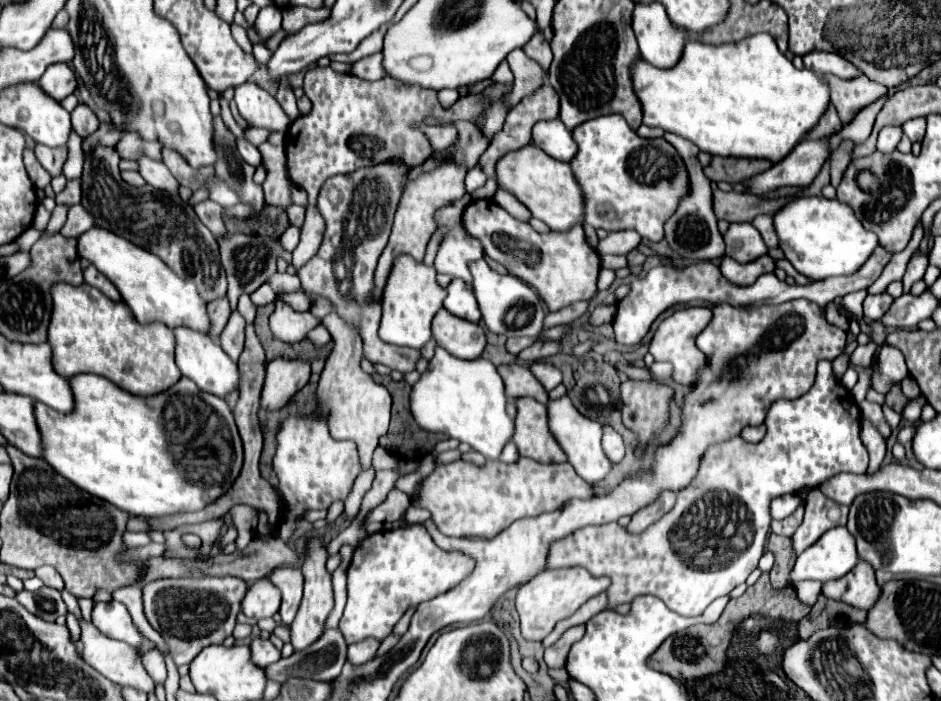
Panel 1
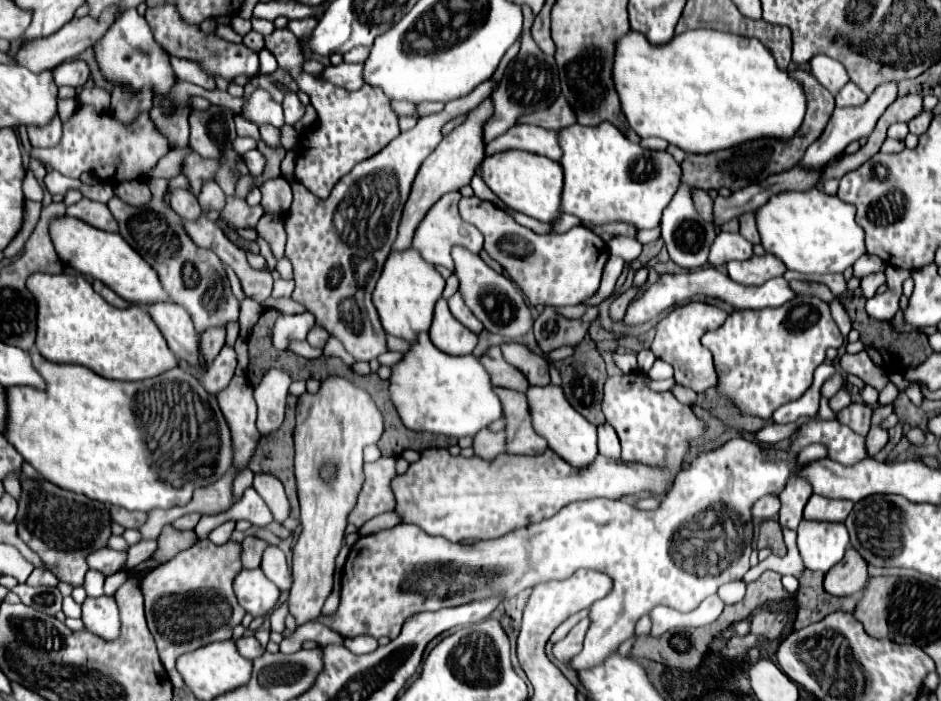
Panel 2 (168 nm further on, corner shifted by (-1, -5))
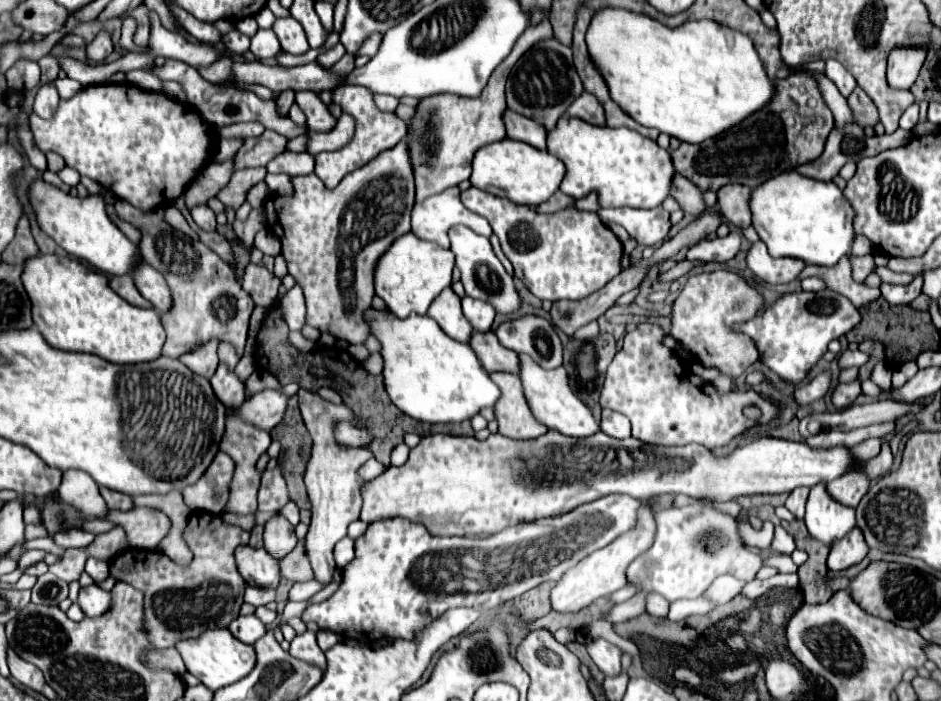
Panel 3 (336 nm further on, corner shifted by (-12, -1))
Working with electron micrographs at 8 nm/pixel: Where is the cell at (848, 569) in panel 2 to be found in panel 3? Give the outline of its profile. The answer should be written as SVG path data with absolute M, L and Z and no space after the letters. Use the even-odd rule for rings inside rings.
M854 529L854 533L848 533L844 541L836 543L836 549L830 549L828 555L828 569L838 573L852 565L858 565L868 555L868 545L860 533L860 529Z

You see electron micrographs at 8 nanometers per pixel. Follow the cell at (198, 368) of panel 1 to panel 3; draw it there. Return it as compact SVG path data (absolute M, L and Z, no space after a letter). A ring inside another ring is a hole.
M140 263L134 273L132 279L136 283L136 287L140 289L140 293L154 305L154 309L158 313L168 313L172 309L172 291L164 281L162 273L156 273L156 269L152 269L146 263Z

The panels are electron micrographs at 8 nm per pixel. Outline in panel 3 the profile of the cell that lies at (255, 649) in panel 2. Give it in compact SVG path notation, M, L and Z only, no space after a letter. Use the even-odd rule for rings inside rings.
M248 615L248 617L238 617L238 621L232 621L232 625L228 625L230 633L240 639L242 643L254 645L260 637L266 635L266 627L262 625L262 621L256 615Z

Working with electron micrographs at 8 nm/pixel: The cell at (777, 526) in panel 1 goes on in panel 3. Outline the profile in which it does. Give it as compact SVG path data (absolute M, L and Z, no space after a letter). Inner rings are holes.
M798 487L798 489L794 489L794 491L788 495L788 499L786 499L786 509L788 509L790 513L794 513L796 519L802 519L802 517L804 517L808 493L810 493L808 487Z

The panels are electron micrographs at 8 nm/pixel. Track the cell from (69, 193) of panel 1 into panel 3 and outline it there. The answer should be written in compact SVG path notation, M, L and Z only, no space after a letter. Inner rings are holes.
M70 167L60 169L60 171L58 171L58 177L60 177L66 185L70 185L70 187L78 185L78 181L80 181L80 175L76 173L76 169L70 169Z

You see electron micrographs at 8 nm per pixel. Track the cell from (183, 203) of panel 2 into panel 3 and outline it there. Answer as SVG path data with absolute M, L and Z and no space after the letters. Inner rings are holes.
M194 205L190 209L192 219L196 221L196 225L204 231L214 231L216 229L216 215L208 205Z

